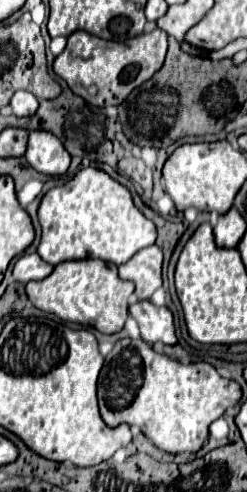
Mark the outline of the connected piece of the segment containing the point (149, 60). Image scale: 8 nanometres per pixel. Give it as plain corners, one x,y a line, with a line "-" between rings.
158,28
126,42
108,42
88,32
74,32
68,36
68,44
64,52
56,56
52,68
54,74
64,78
70,90
76,96
82,96
86,102
94,106
118,106
134,88
138,88
142,82
146,82
146,78
162,68
168,48
166,38
168,34

